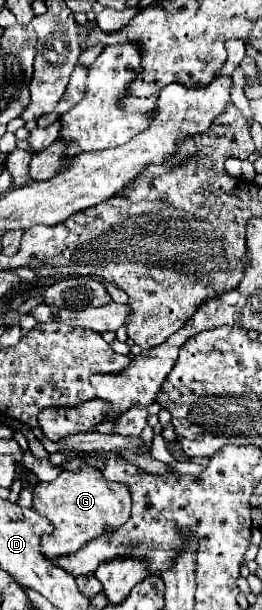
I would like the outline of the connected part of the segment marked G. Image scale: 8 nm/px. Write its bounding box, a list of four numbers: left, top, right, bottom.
[33,465,131,559]

